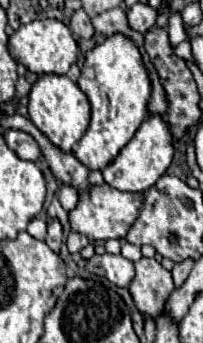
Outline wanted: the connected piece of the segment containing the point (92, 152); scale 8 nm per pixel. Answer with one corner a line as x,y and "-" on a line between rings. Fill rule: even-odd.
123,35
107,37
101,45
87,53
77,85
91,103
91,123
73,149
73,155
77,155
77,159
81,159
85,167
89,167
89,171
103,171
109,163
113,163
121,147
129,143
137,127
147,117
151,83
143,67
139,49
-
87,73
91,77
87,77

